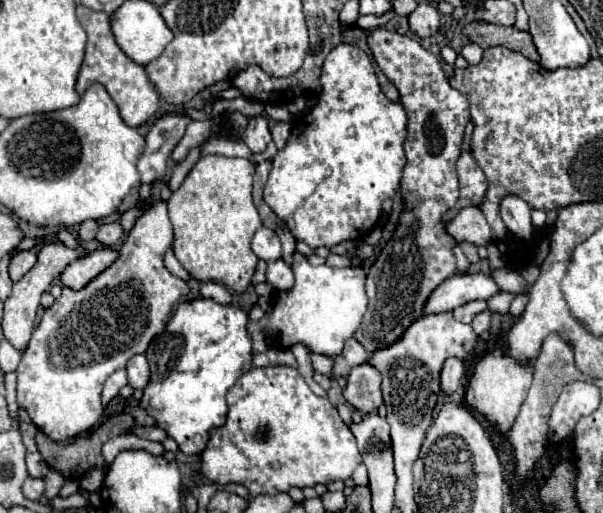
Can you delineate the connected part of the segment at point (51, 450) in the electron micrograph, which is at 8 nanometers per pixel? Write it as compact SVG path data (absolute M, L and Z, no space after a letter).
M129 397L127 403L125 403L125 411L123 411L123 413L109 417L109 419L107 419L105 423L101 423L95 431L91 431L87 437L75 439L75 443L69 443L69 445L55 443L55 441L51 441L51 439L49 439L43 431L39 431L39 429L37 429L35 441L37 441L37 449L39 449L41 457L43 457L43 461L45 461L49 467L53 467L55 471L61 471L61 473L63 473L65 477L69 477L69 479L79 479L79 477L83 477L91 467L101 465L101 447L103 447L103 443L105 443L107 439L111 439L111 437L117 437L117 435L125 433L125 431L127 431L131 425L135 425L135 423L155 425L155 421L139 407L139 401L133 399L133 397Z

